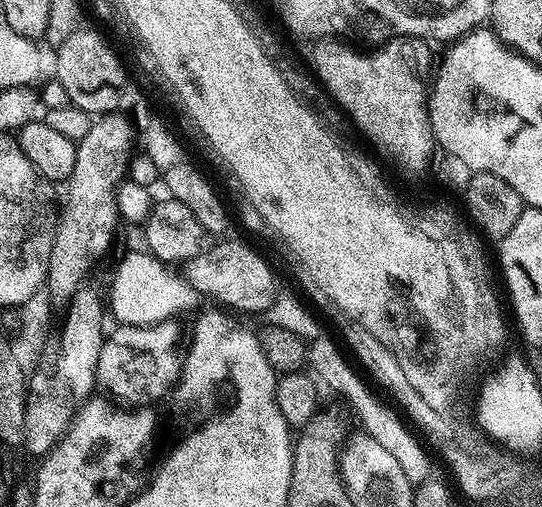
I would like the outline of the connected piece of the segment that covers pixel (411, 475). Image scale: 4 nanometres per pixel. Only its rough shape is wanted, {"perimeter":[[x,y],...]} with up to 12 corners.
{"perimeter":[[310,340],[318,382],[346,397],[362,430],[422,480],[421,447],[398,415],[367,389],[336,343]]}

